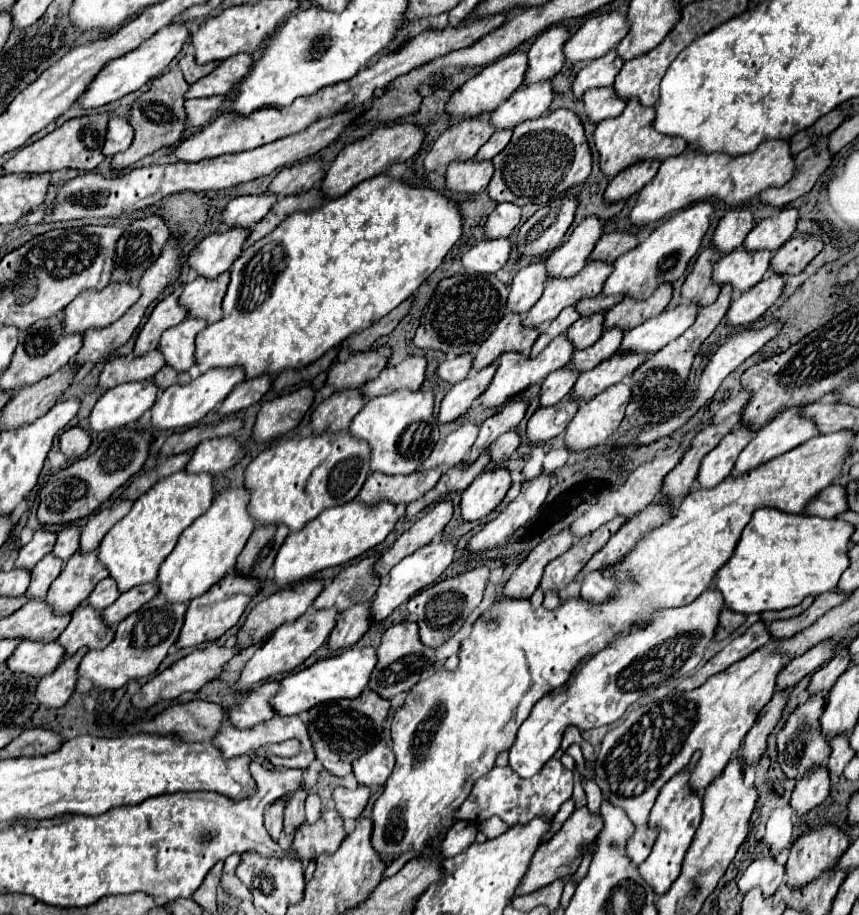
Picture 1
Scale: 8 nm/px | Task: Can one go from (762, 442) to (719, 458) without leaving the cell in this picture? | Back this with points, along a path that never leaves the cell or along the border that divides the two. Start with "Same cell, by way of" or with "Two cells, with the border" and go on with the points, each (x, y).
Two cells, with the border (731, 475), (739, 454), (752, 440), (754, 433)

